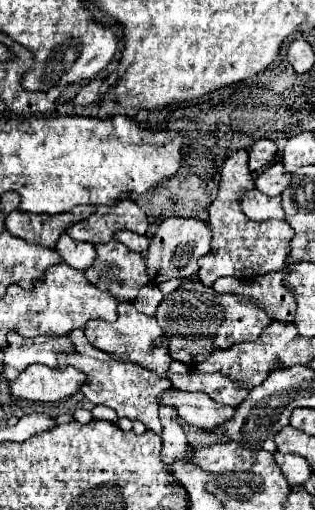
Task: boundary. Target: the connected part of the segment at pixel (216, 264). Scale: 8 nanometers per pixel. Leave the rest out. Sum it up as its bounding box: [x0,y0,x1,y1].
[198,145,294,287]

